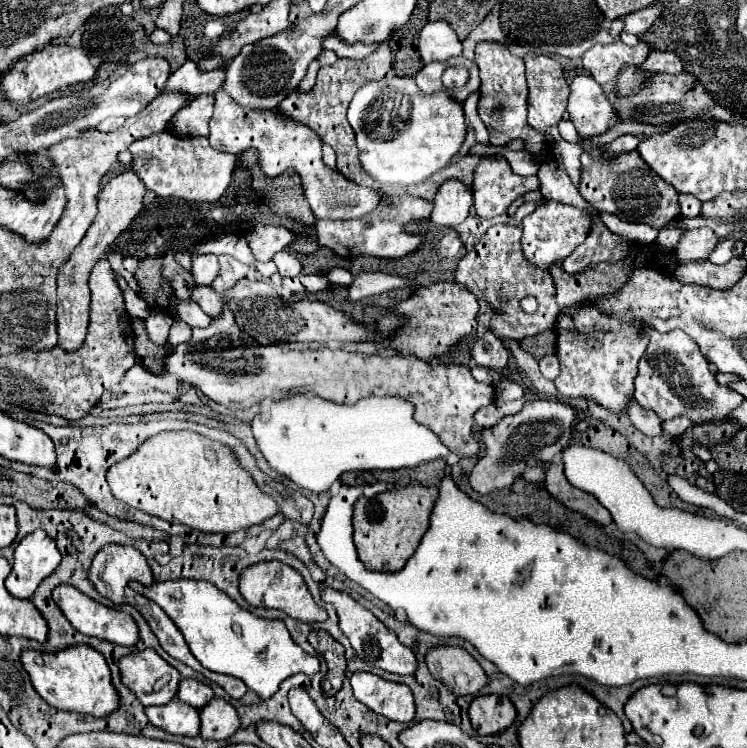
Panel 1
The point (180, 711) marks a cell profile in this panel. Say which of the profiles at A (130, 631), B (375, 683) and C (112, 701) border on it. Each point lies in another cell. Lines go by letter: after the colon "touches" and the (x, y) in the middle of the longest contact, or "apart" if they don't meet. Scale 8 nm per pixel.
A: apart
B: apart
C: apart

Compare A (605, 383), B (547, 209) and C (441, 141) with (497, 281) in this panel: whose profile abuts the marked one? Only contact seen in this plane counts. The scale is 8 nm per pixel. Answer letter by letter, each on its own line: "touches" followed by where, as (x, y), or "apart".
A: touches (556, 318)
B: touches (525, 257)
C: apart

